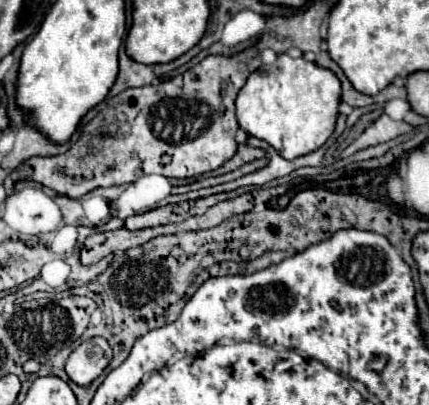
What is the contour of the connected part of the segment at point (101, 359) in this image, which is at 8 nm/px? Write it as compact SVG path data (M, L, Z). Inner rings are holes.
M93 337L89 341L83 341L67 359L65 371L69 379L81 387L91 385L103 369L109 365L113 353L109 343L103 337Z

